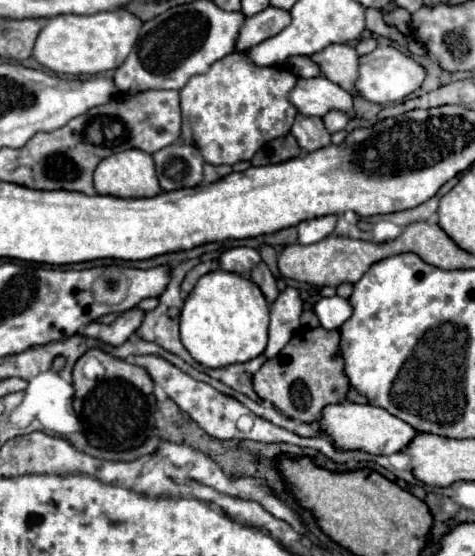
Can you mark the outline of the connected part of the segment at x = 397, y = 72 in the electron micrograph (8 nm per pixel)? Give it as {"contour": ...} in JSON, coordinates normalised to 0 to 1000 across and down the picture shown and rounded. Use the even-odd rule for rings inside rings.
{"contour":[[[794,83],[785,94],[756,101],[756,137],[747,144],[747,162],[785,187],[815,187],[815,183],[840,183],[853,173],[861,173],[865,165],[882,162],[886,151],[895,147],[899,126],[874,112],[869,104],[861,104],[857,97],[848,97],[840,86],[832,83]]]}

